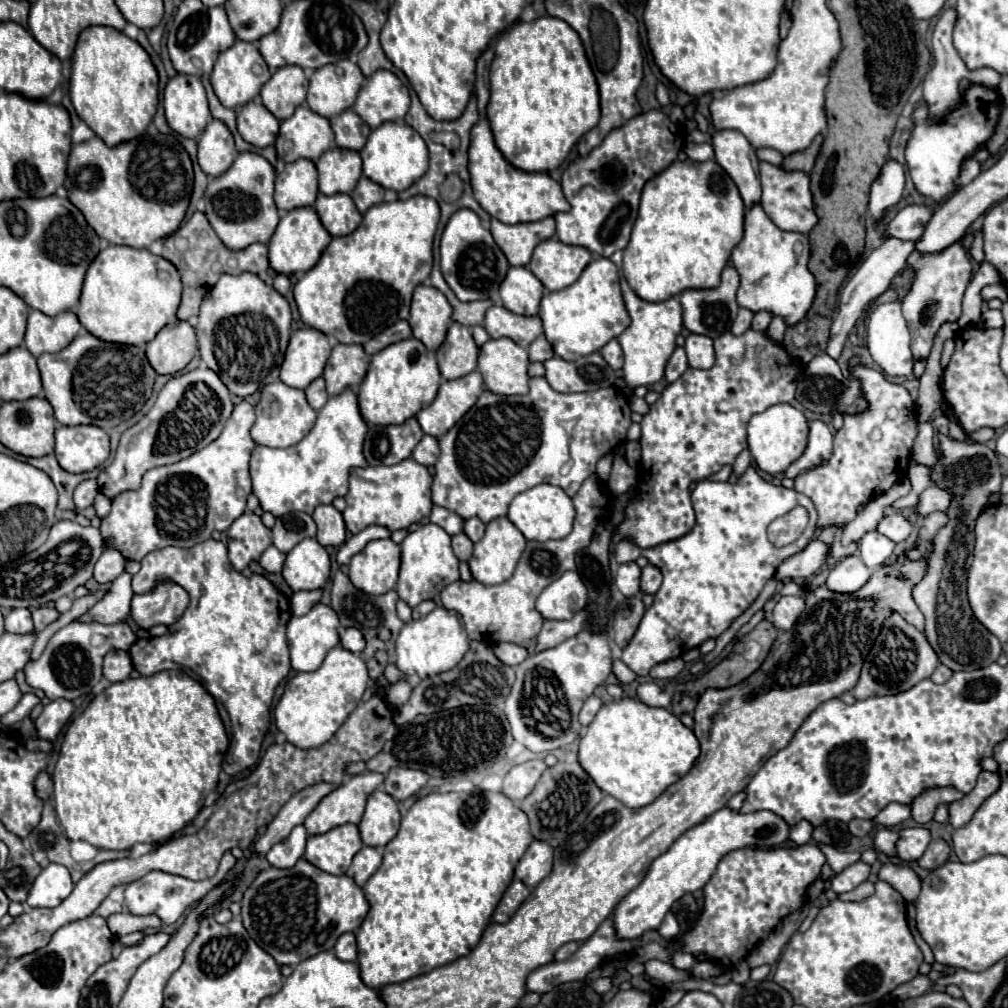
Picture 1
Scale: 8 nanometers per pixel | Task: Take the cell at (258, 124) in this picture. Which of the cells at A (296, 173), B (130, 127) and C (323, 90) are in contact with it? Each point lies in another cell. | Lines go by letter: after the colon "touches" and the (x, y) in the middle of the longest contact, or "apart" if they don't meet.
A: apart
B: apart
C: apart

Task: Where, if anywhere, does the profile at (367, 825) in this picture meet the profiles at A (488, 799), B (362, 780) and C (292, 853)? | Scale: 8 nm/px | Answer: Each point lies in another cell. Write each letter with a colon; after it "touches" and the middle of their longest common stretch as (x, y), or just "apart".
A: touches (394, 835)
B: touches (366, 801)
C: apart

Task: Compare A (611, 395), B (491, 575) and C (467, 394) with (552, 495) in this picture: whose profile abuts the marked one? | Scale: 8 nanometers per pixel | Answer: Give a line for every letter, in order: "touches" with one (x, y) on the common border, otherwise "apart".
A: touches (535, 486)
B: touches (517, 528)
C: apart

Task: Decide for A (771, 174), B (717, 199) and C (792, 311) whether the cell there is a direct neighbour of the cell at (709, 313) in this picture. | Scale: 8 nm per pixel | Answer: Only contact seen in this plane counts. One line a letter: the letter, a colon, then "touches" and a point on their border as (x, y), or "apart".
A: apart
B: touches (706, 288)
C: touches (738, 285)

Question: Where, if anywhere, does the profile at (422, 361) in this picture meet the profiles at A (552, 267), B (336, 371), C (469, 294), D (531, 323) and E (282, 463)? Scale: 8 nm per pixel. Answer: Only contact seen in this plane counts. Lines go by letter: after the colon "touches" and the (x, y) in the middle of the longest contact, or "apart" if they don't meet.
A: apart
B: touches (366, 372)
C: apart
D: apart
E: touches (359, 408)

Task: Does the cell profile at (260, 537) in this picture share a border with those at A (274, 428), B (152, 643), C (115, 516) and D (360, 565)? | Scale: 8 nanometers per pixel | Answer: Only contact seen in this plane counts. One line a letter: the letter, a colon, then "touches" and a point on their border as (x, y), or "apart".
A: apart
B: touches (230, 561)
C: touches (235, 520)
D: apart

